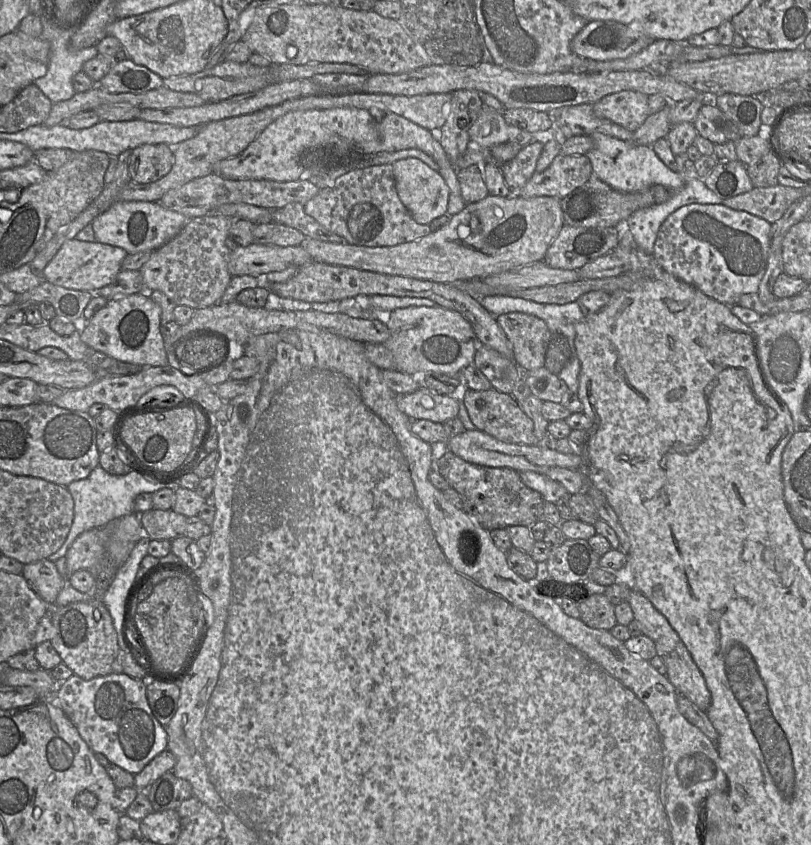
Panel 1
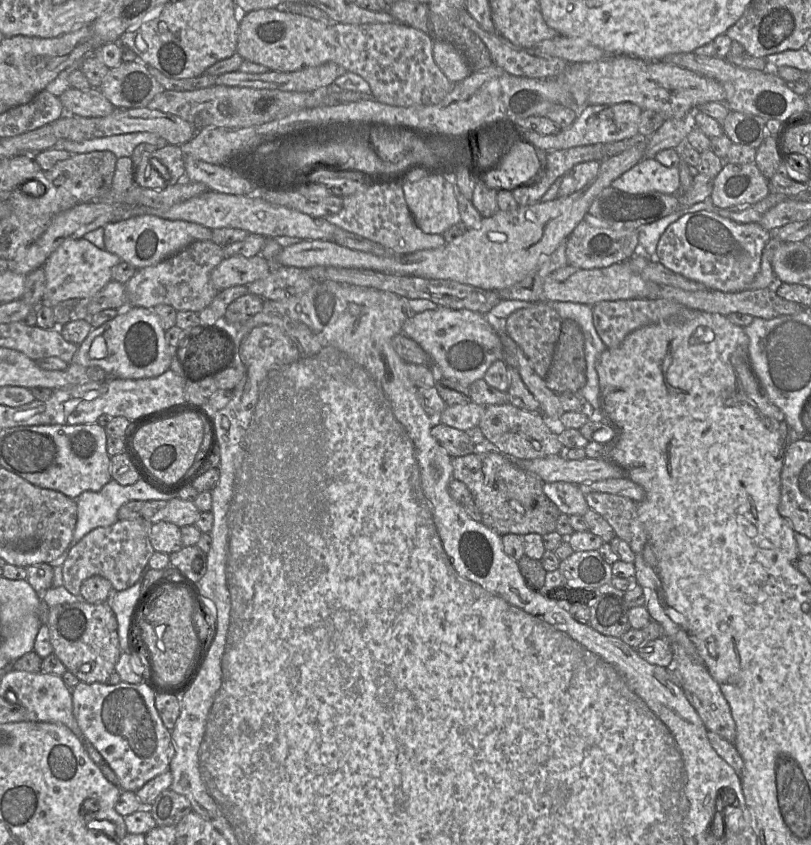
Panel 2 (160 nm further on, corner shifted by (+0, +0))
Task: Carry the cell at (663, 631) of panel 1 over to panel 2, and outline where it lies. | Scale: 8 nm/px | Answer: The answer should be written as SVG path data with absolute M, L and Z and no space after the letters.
M670 642L673 653L672 668L678 673L680 686L688 701L698 713L708 731L715 732L730 743L736 738L736 724L731 715L730 706L723 696L718 683L710 675L701 661L691 658L684 648L676 642Z

